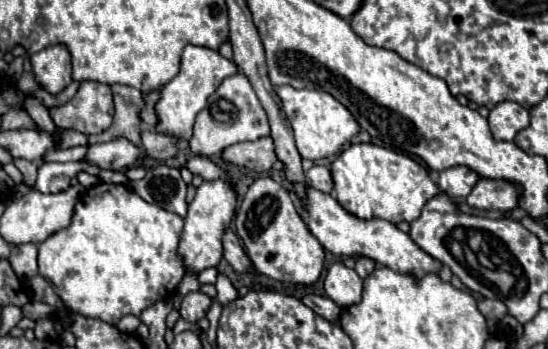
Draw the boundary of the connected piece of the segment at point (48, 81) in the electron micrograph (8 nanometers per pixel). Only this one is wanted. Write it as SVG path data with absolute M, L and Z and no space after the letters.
M52 45L32 55L36 79L50 93L60 93L72 81L72 61L64 45Z

